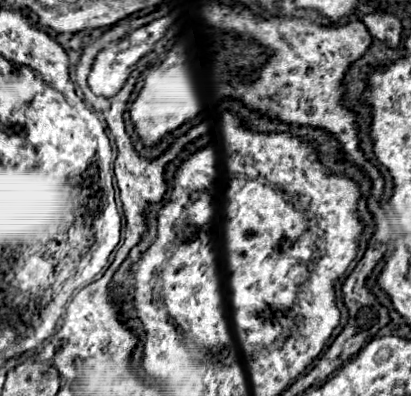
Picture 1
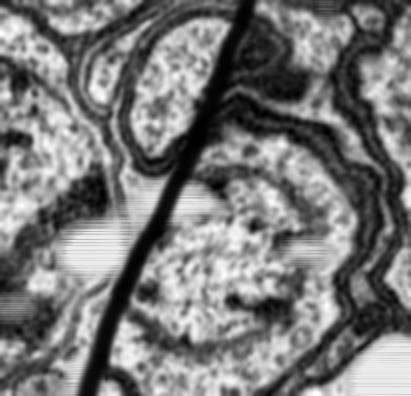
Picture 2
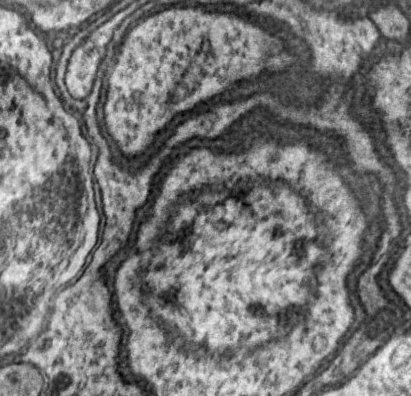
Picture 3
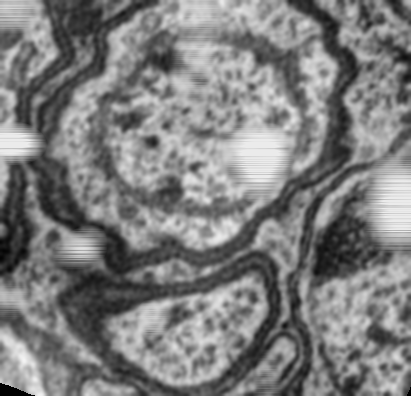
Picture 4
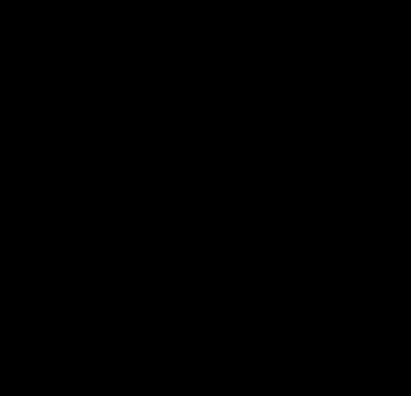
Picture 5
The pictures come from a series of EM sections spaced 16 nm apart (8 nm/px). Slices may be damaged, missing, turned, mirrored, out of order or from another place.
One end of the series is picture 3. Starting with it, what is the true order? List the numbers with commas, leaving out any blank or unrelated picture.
3, 2, 4, 1

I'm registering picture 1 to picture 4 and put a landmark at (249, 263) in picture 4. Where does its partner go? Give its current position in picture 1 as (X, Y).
(158, 152)

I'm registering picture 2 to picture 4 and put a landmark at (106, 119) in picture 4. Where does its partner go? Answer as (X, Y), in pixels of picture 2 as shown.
(313, 233)

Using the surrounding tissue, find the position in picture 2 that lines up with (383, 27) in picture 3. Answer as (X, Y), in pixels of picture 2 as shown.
(359, 19)

